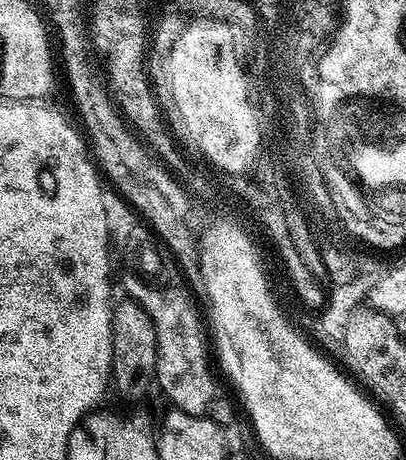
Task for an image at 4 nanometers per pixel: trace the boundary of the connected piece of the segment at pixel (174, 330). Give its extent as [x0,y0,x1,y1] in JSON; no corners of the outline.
[123,273,217,417]

